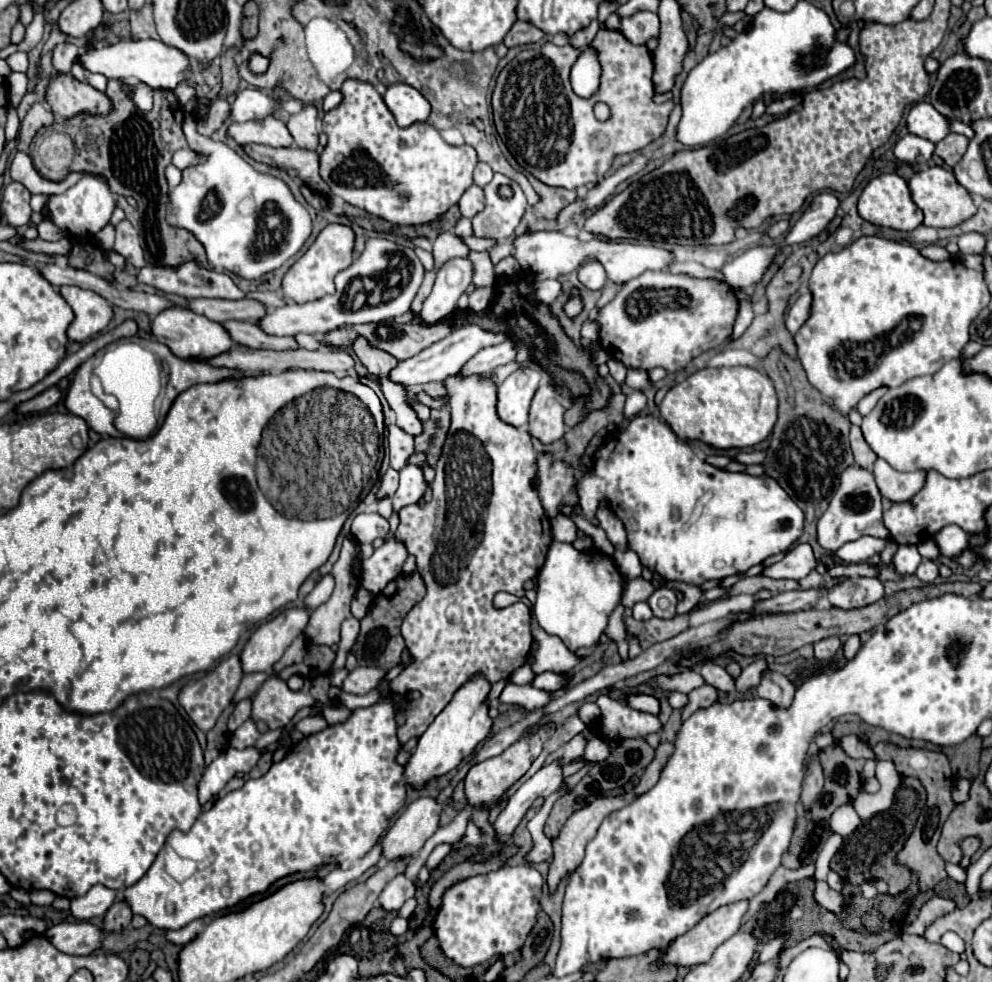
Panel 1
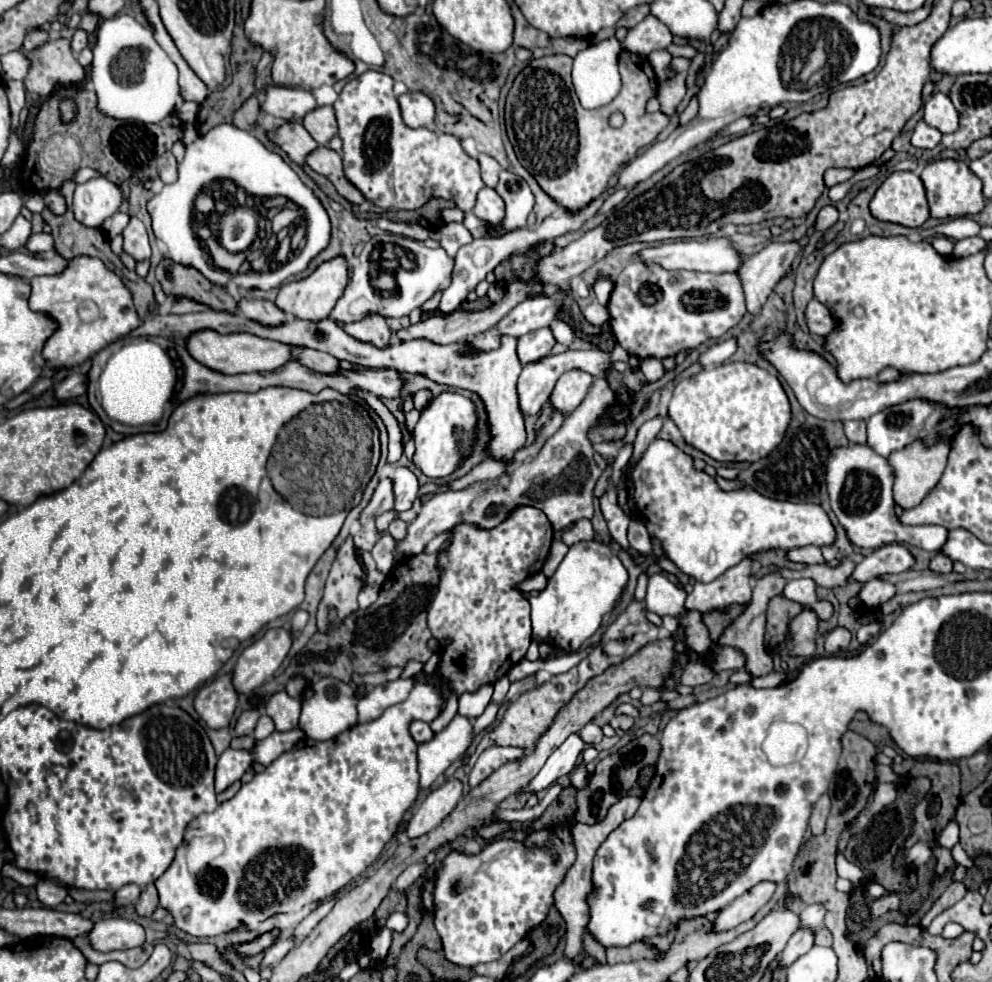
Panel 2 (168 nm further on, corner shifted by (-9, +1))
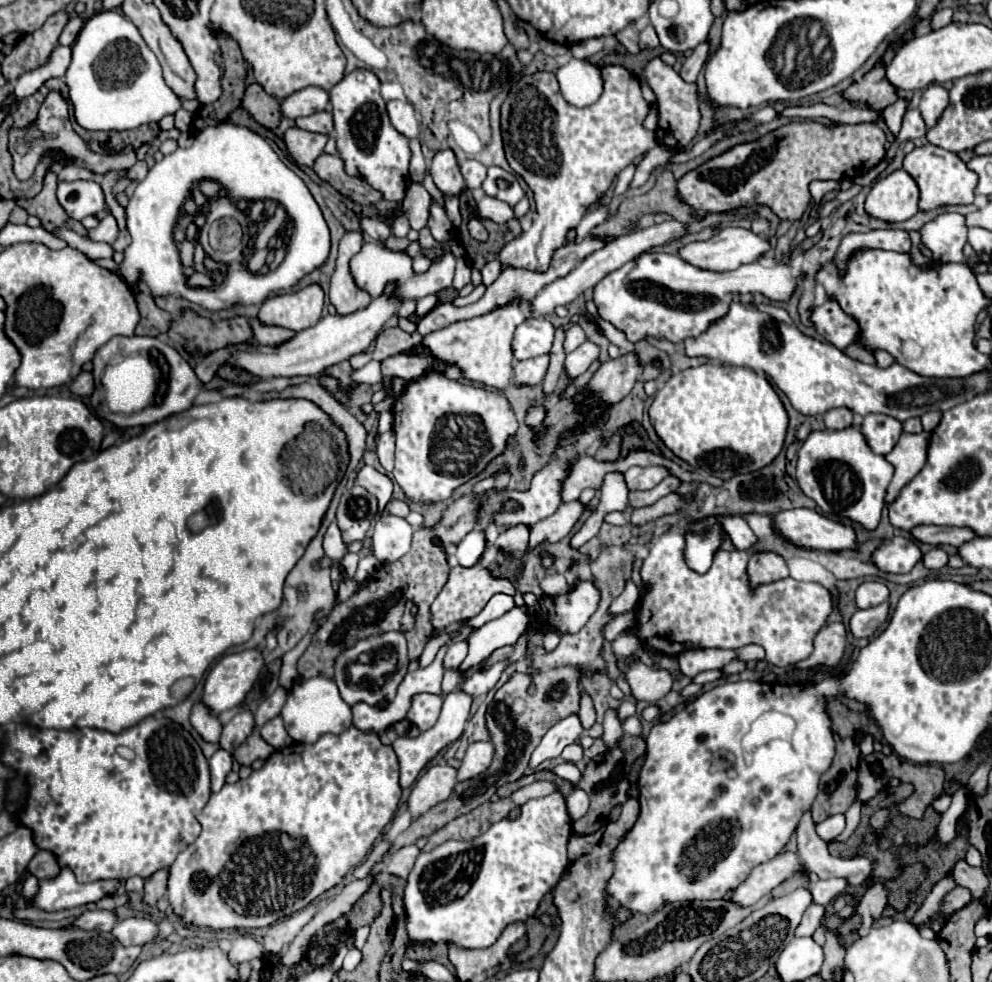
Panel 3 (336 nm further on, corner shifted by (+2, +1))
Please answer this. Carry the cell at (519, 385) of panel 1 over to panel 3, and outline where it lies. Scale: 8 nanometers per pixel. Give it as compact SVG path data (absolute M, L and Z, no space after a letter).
M543 354L543 356L535 356L535 358L529 358L529 360L519 360L513 364L513 370L515 370L515 382L517 384L539 384L545 376L549 368L549 354Z

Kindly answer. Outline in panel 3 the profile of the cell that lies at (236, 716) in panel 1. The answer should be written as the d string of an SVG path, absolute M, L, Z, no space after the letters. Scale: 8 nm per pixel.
M249 710L239 712L239 714L235 714L235 716L223 726L223 734L221 734L219 746L231 754L237 746L241 746L241 744L253 734L253 730L255 730L253 714L251 714Z

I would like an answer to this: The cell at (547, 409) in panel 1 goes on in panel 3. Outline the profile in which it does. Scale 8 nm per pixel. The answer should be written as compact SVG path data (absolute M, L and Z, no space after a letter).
M585 340L579 348L569 352L565 358L565 368L567 368L569 376L571 378L581 376L591 366L591 362L597 360L597 356L599 356L599 346L593 344L591 340Z

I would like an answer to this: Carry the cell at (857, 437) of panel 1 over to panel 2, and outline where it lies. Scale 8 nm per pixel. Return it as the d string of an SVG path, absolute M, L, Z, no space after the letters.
M862 420L844 422L844 432L852 444L866 444L866 422Z

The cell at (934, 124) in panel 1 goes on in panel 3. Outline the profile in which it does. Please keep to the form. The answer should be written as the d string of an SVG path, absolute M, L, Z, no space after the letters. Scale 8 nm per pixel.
M931 84L929 88L923 90L919 110L921 110L923 120L929 128L937 122L937 118L947 108L947 104L949 104L949 92L941 84Z

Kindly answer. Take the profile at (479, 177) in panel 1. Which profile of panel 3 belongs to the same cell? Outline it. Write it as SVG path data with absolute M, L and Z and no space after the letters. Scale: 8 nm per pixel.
M465 160L461 164L461 174L465 178L465 184L473 190L473 188L479 188L487 176L487 168L477 162L477 160Z

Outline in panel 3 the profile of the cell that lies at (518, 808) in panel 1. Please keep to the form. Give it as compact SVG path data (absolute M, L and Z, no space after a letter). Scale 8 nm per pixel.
M579 714L565 716L563 720L559 720L557 724L553 724L547 730L541 744L531 754L529 766L535 770L543 760L557 758L567 744L573 744L581 738L581 732L583 732L583 726L581 726L581 720L579 720Z

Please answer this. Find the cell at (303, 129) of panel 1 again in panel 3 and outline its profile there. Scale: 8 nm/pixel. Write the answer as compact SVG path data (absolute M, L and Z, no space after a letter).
M315 112L311 116L297 118L297 128L331 136L333 134L333 116L331 116L331 112Z

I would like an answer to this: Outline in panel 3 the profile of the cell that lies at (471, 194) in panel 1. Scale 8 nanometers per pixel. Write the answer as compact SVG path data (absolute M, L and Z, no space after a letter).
M485 196L483 200L477 202L477 214L493 222L509 222L511 218L515 218L515 212L507 202L491 198L491 196Z

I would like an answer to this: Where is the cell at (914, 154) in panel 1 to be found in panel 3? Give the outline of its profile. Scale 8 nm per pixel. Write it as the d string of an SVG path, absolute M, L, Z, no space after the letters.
M907 108L905 116L903 116L903 128L899 132L899 142L907 142L907 140L915 140L915 138L921 138L925 136L927 132L927 126L921 118L921 112L915 110L915 108Z

